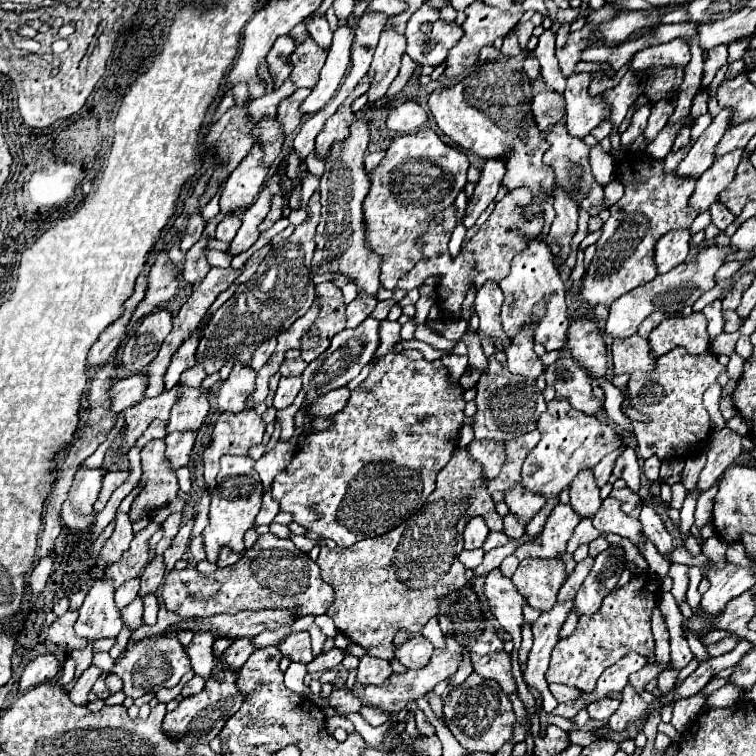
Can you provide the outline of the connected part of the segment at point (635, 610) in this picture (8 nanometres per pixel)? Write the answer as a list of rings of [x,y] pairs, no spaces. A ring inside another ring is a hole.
[[[649,573],[635,575],[627,585],[609,593],[603,599],[599,613],[581,617],[571,637],[559,639],[547,669],[547,683],[563,683],[583,693],[591,693],[601,673],[617,663],[623,655],[635,651],[639,655],[651,655],[655,651],[651,633],[651,611],[659,601],[657,577]]]

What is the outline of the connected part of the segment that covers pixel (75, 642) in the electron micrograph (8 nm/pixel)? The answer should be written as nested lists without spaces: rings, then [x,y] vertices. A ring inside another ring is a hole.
[[[67,611],[55,623],[51,623],[49,625],[49,639],[53,643],[69,649],[69,651],[73,651],[73,649],[85,649],[87,639],[77,637],[75,629],[73,629],[73,625],[77,621],[77,615],[79,615],[77,611]]]

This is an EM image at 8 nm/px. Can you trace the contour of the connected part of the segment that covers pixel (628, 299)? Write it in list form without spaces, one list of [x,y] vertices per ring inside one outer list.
[[[711,245],[709,249],[703,249],[695,259],[689,259],[675,269],[671,269],[665,275],[657,275],[651,283],[641,285],[639,289],[633,289],[631,293],[619,297],[609,309],[609,319],[605,325],[605,335],[611,339],[627,339],[637,333],[639,323],[649,317],[653,311],[665,311],[665,313],[677,313],[683,307],[691,307],[703,293],[713,289],[715,283],[715,273],[717,269],[727,261],[727,255],[737,253],[739,249],[727,245],[727,247],[715,247]]]

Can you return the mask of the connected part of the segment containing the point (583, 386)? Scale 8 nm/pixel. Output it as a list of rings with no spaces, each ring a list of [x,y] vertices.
[[[561,357],[545,369],[547,385],[555,387],[557,397],[569,399],[571,407],[585,413],[597,415],[603,411],[603,401],[593,395],[591,377],[571,357]]]

